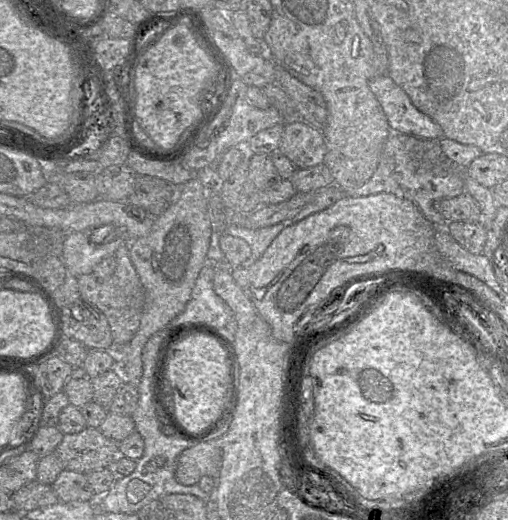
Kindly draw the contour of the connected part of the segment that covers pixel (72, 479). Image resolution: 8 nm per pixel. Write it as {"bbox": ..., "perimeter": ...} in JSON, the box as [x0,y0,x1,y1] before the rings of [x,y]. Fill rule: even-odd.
{"bbox":[52,469,95,502],"perimeter":[[[66,469],[60,472],[52,487],[62,502],[92,501],[95,495],[86,474]]]}

